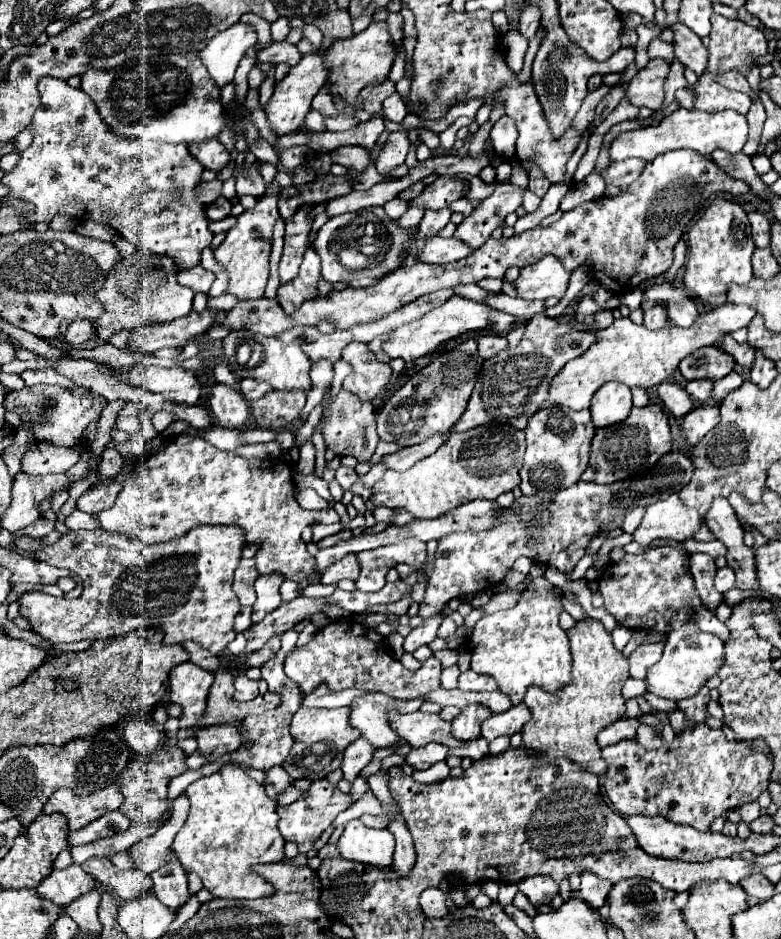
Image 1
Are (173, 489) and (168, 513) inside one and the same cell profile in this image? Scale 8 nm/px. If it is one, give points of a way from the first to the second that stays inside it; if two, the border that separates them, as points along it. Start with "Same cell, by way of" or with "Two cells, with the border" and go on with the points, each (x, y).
Same cell, by way of (180, 502)

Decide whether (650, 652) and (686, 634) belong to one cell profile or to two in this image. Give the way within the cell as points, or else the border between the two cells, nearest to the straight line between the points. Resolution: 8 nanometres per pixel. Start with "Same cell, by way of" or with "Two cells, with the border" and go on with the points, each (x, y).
Two cells, with the border (644, 680), (644, 678), (646, 677), (647, 669), (651, 665), (657, 663), (659, 659), (661, 659), (664, 649), (664, 642)

